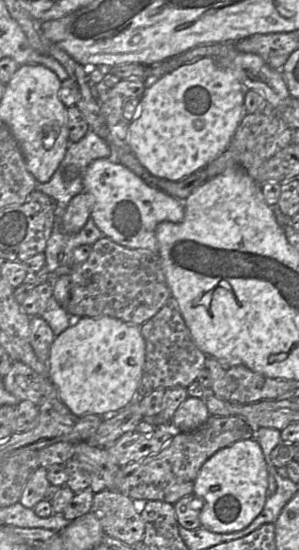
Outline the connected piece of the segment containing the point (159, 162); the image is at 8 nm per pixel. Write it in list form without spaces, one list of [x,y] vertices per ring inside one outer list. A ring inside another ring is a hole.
[[[216,58],[181,65],[149,82],[135,119],[128,123],[128,144],[152,176],[179,181],[204,169],[226,150],[247,114],[244,93],[233,70],[219,65]]]

